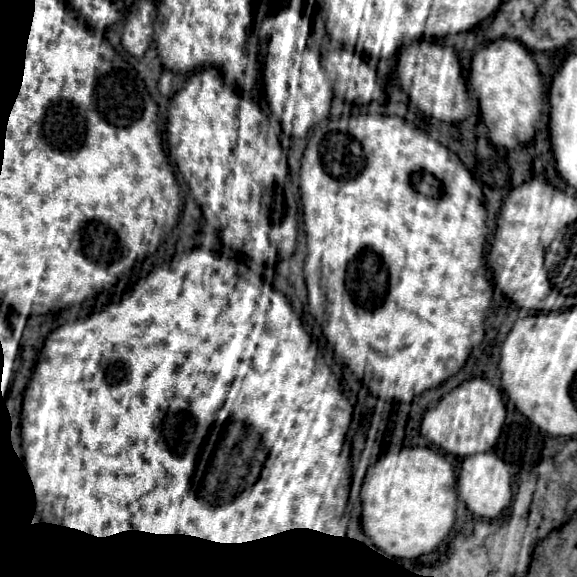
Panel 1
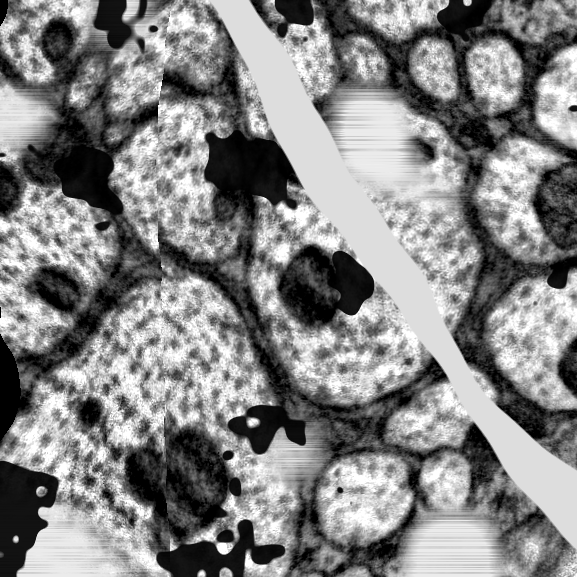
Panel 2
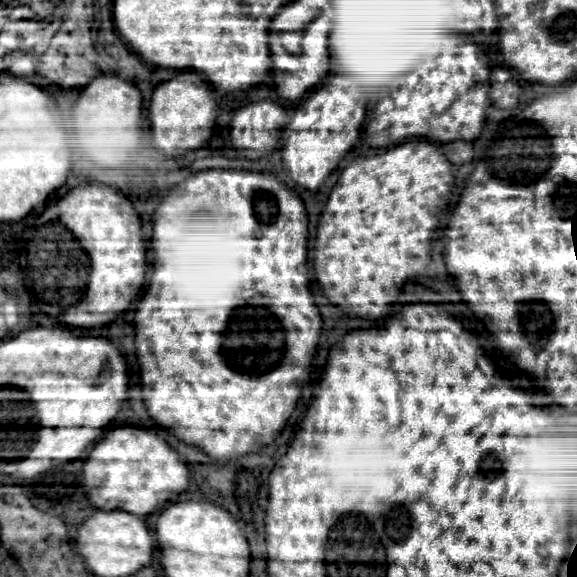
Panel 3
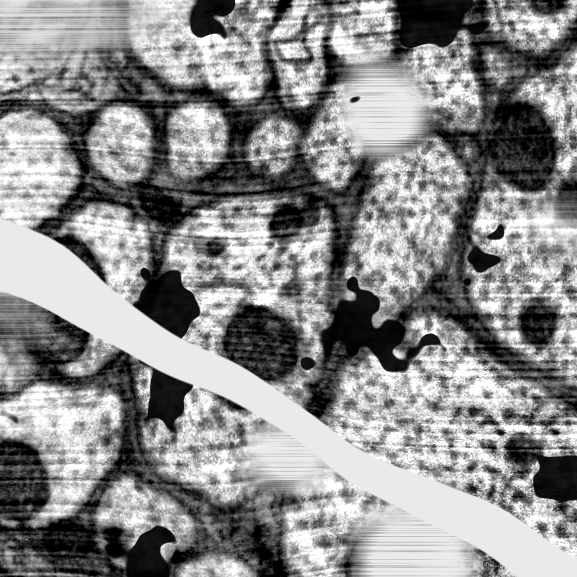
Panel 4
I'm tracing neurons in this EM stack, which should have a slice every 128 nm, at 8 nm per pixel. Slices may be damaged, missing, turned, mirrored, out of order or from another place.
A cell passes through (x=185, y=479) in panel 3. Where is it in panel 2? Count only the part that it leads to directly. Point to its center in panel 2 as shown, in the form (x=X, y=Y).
(x=440, y=415)

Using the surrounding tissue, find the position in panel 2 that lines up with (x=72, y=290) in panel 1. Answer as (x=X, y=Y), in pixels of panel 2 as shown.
(x=47, y=334)

